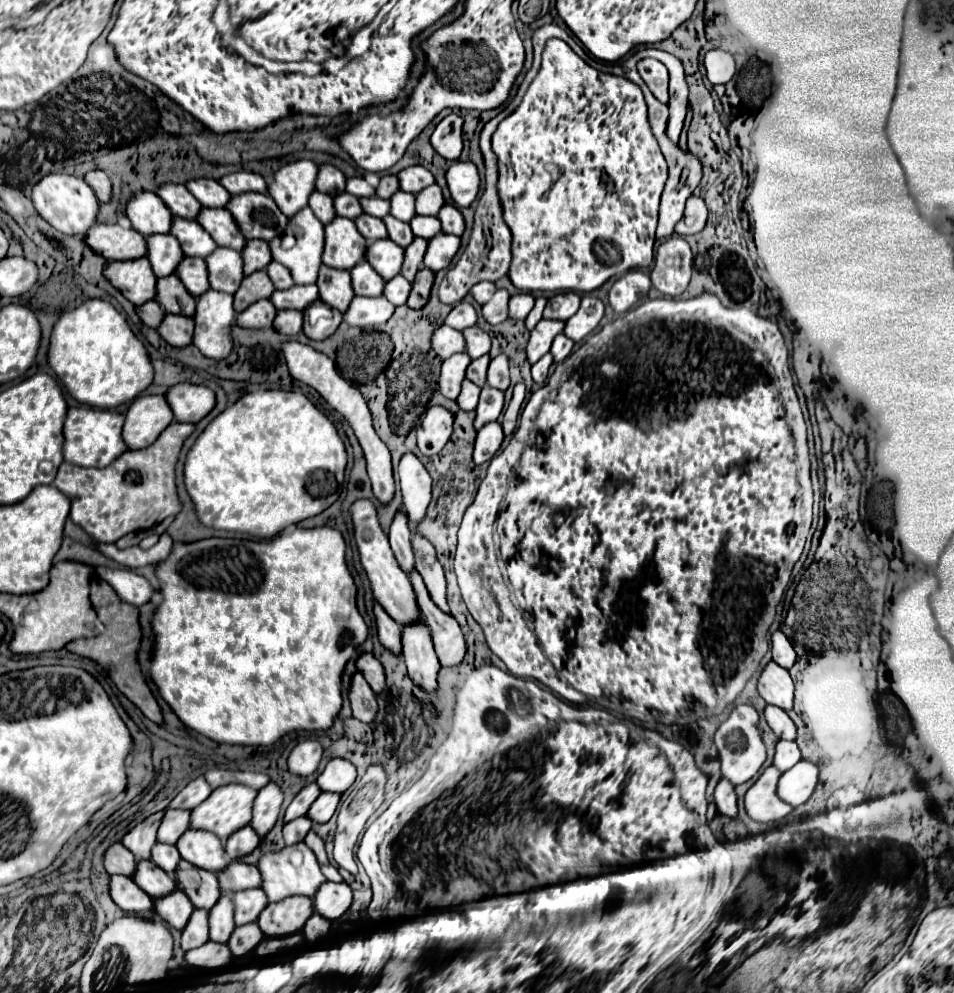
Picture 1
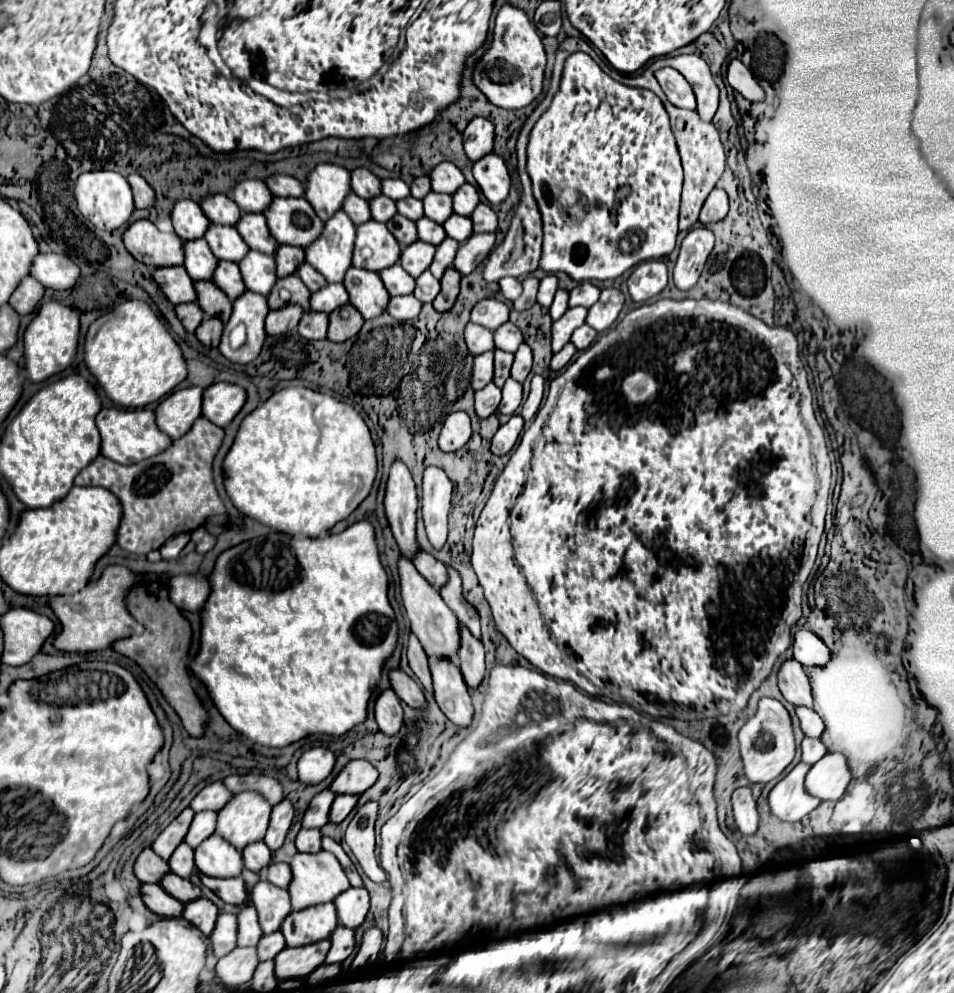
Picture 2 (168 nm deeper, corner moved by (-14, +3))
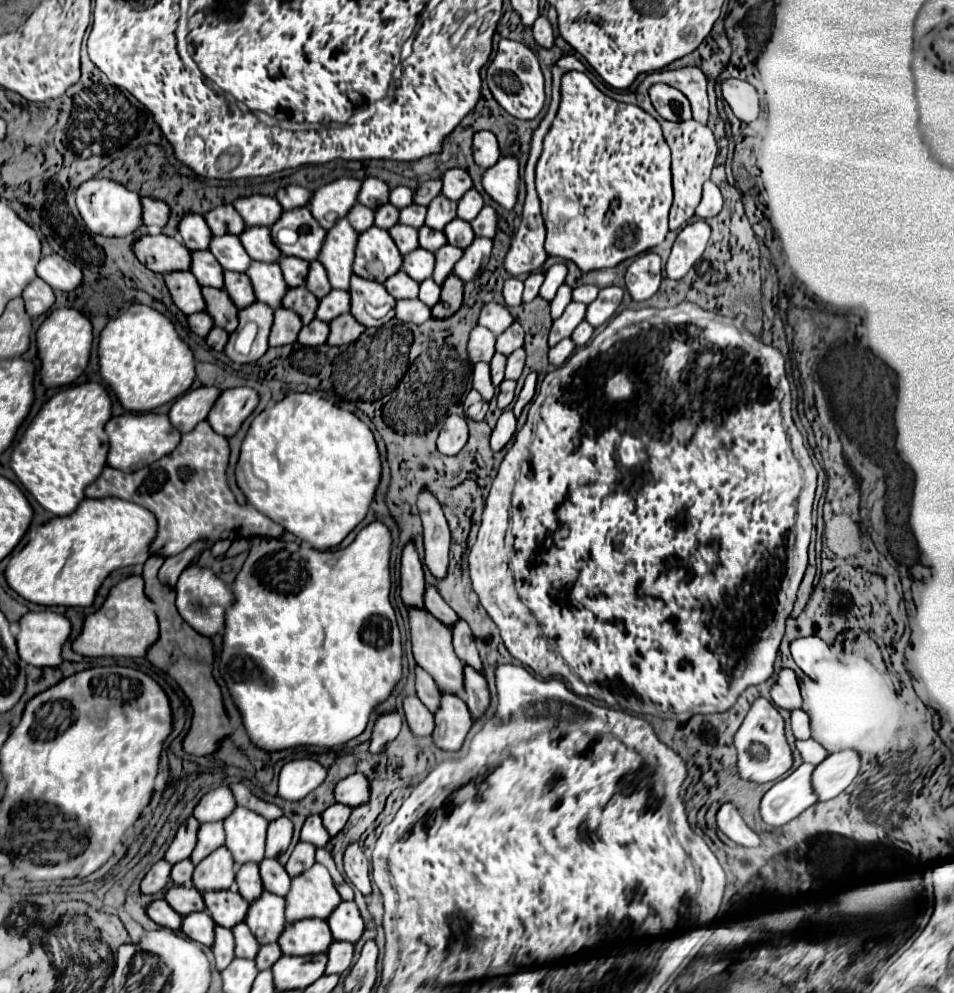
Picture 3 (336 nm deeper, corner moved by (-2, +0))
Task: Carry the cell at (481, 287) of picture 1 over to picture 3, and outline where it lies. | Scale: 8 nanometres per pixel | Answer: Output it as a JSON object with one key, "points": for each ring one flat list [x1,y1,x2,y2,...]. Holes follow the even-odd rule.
{"points":[[506,279,504,281,504,289,502,289,502,295,504,295,504,301,508,307,514,307,514,305,520,305,522,303,522,281,520,279]]}

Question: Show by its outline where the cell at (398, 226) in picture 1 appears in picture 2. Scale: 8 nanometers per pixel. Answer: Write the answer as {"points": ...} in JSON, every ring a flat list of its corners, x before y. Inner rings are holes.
{"points":[[420,218,418,222,416,222,416,226,418,226,418,238,422,240,422,242,428,242,428,244,432,244,432,246,438,246,444,238,446,238,446,230,444,230,444,226,442,224,436,224,434,220,430,220,430,218]]}

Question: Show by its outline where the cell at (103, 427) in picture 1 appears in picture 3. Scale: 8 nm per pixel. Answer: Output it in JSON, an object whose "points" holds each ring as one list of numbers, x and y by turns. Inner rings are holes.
{"points":[[126,413,120,417,110,417,106,423,106,437,108,437,108,465,120,471,136,471,158,457,172,453,180,441,180,433,170,425,166,415,158,413]]}

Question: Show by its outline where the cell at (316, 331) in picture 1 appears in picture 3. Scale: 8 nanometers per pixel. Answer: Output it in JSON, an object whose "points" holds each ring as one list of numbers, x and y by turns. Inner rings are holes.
{"points":[[344,313,336,319,332,319,330,323,330,335,328,335,328,345,344,345,344,343,352,343,360,337,360,333,366,329,364,325,360,325,350,313]]}

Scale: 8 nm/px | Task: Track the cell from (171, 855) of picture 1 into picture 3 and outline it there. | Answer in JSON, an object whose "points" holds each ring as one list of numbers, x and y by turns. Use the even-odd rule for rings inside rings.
{"points":[[190,859,178,861,178,863,174,863,174,867,170,871,170,879,174,881,174,885,190,885,192,869,194,869,194,865]]}

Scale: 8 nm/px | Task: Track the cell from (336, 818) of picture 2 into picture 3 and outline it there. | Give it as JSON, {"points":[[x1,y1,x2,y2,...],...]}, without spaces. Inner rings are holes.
{"points":[[334,803,332,807,328,807,324,813,322,813,322,821,324,821,324,827,326,827,326,831,334,837,344,825,346,825,346,821,348,821,348,817,350,817,350,807,346,807,346,805,342,805,342,803]]}

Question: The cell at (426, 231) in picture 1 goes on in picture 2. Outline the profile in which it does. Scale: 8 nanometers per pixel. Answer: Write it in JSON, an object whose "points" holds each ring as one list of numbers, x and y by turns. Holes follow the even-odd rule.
{"points":[[452,214,452,218,444,224,444,228,446,228,446,234,460,244,466,242,474,232,472,230,472,220,468,216,458,216,458,214]]}

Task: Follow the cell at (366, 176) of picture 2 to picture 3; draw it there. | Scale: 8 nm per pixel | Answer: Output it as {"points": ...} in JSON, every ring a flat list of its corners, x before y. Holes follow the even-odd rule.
{"points":[[368,177,362,181,362,189,358,193,358,203,366,205,370,209,376,209,376,207,388,203,388,191,390,191,390,187,382,179]]}

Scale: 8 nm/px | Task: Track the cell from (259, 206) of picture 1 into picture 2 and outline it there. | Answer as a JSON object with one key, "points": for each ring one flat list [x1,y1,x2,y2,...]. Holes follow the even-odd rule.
{"points":[[274,198,264,216,280,244,308,248,324,230,324,222,306,198]]}

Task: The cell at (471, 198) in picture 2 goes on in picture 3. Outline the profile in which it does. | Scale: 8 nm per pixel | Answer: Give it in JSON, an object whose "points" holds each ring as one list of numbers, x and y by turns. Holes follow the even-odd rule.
{"points":[[470,189,464,193,462,201,458,201,458,213,456,215,464,221,472,221,480,213,482,207,484,207,482,195,476,189]]}

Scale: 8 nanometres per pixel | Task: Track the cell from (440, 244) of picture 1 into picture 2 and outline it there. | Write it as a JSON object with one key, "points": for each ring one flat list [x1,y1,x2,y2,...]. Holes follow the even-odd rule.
{"points":[[472,234,458,250,454,268,460,274,472,274,492,252,496,244,496,234]]}

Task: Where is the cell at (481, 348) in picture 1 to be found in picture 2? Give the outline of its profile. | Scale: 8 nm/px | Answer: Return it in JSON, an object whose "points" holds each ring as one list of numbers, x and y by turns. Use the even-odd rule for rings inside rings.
{"points":[[506,322,494,332,494,342,496,342,496,348,500,348,500,350,516,352,518,346,524,342,524,336,522,336,522,330,516,324]]}

